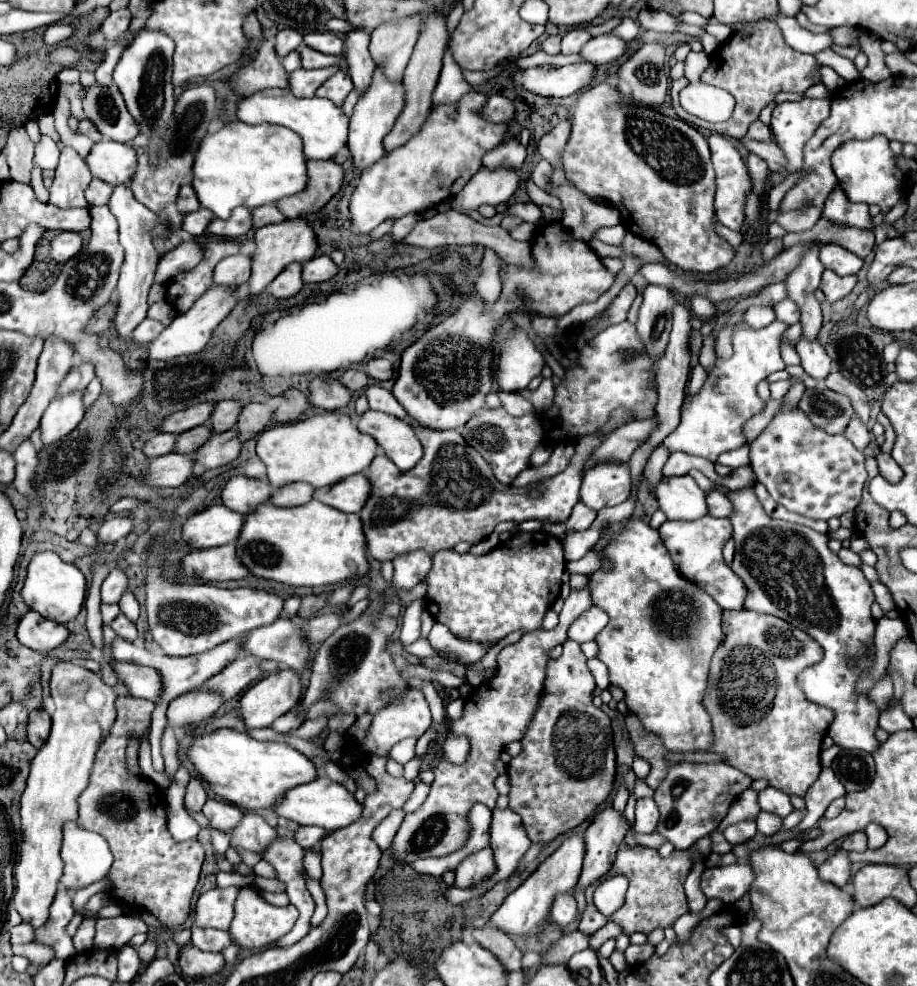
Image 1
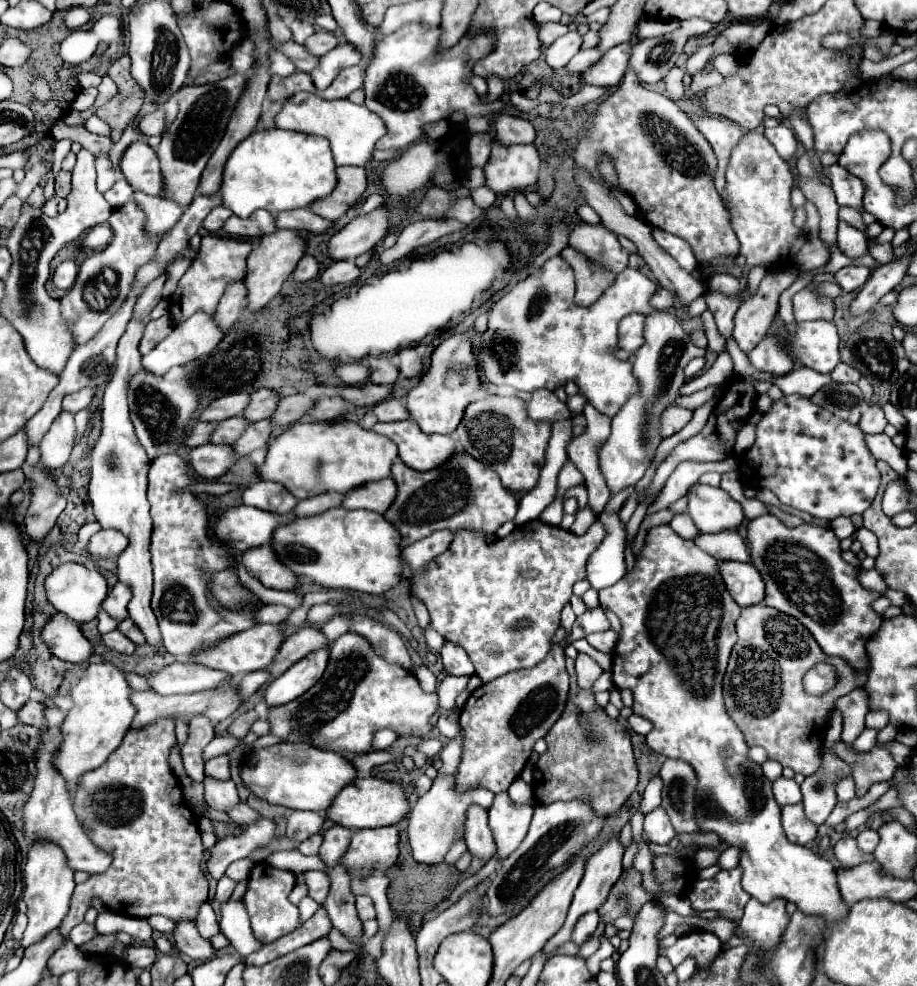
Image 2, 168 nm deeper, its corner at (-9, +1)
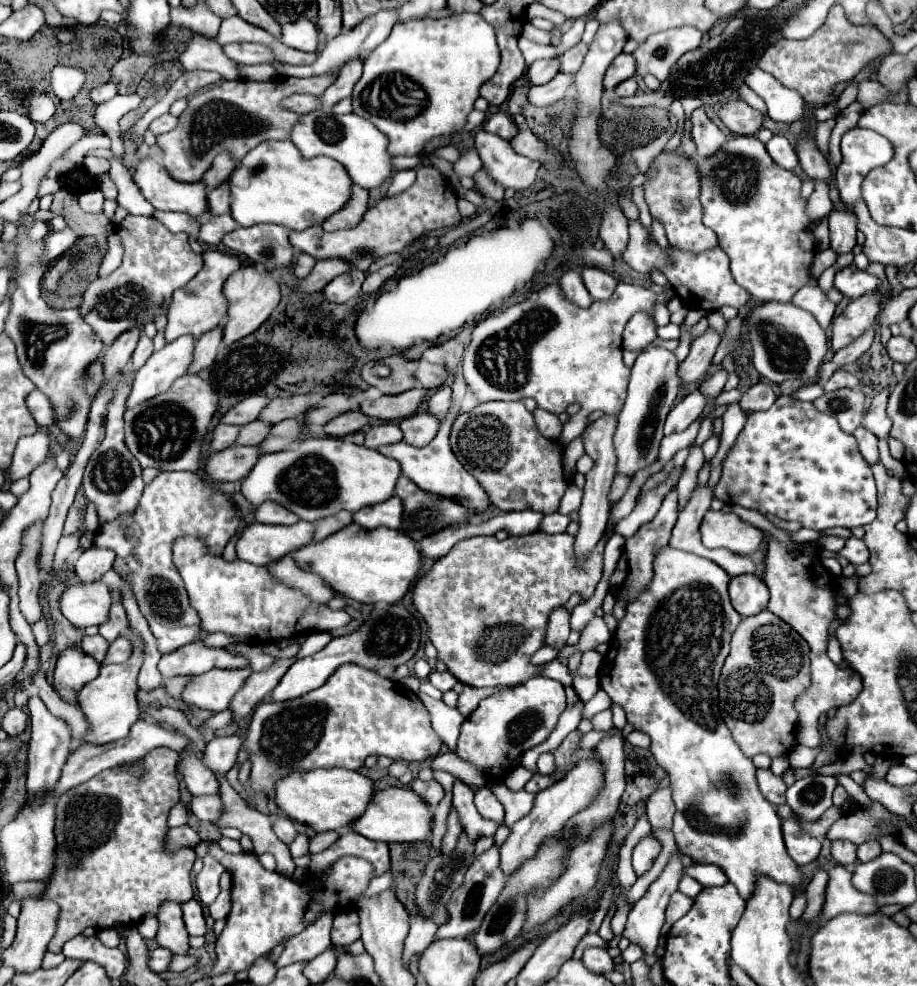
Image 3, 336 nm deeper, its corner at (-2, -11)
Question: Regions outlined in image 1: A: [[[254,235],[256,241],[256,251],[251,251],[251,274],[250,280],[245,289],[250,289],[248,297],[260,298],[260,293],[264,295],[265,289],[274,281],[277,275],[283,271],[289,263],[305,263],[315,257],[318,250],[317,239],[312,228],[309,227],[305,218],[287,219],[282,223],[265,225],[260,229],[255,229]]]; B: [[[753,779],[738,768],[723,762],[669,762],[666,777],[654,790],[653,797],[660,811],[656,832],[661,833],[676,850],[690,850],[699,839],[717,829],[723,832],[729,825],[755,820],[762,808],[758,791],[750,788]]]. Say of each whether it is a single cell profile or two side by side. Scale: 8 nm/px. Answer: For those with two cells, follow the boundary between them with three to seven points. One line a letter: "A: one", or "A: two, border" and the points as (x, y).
A: one
B: two, border (749, 788), (746, 788), (732, 802), (723, 818), (717, 824), (717, 828)

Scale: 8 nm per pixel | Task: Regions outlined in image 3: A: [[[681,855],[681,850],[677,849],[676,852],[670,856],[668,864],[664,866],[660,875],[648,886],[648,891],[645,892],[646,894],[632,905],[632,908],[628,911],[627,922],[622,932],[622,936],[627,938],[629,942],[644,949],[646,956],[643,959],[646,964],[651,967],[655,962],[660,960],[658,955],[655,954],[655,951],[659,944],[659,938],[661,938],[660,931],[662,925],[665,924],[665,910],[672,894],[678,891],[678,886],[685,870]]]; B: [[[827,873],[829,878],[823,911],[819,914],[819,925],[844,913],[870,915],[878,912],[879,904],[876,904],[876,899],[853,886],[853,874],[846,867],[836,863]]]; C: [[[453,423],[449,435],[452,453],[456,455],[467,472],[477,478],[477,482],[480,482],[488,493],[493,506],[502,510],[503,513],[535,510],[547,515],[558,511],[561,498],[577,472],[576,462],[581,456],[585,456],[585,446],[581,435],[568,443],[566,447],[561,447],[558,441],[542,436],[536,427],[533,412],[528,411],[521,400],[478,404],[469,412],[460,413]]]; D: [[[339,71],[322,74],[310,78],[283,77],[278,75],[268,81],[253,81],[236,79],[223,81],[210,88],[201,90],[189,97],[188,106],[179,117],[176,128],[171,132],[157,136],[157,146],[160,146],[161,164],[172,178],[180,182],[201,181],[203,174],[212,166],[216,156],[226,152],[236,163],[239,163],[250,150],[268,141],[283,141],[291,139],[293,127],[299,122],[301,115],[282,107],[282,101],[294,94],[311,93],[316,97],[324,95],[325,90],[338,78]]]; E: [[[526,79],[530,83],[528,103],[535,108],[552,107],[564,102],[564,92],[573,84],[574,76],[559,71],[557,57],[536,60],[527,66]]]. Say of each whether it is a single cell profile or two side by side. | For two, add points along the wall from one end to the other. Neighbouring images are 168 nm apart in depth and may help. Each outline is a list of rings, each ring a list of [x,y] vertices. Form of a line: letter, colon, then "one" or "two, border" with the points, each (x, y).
A: one
B: one
C: two, border (563, 447), (562, 471), (569, 482)
D: one
E: two, border (558, 70), (545, 83), (531, 85)

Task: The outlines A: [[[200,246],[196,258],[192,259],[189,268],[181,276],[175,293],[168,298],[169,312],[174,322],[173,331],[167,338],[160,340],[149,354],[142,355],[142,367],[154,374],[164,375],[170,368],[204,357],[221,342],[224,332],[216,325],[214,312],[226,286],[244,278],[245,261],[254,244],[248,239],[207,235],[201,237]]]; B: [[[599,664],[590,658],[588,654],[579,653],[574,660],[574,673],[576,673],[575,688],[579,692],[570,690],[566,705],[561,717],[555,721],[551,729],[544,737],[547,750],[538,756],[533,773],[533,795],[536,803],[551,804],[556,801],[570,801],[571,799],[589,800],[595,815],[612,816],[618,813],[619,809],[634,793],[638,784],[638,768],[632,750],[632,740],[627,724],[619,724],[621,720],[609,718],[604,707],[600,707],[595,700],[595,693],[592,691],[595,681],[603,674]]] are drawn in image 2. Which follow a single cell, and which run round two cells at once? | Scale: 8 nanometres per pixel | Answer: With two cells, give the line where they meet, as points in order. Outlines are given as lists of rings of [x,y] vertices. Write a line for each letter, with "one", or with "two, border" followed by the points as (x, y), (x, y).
A: two, border (213, 315), (198, 310), (185, 321), (174, 325)
B: one

